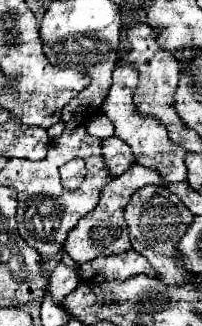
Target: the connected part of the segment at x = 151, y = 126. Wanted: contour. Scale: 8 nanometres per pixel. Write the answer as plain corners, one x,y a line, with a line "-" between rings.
118,66
114,70
114,76
112,76
112,88
104,100
104,104
100,106
102,114
108,116
116,128
114,136
124,140
132,152
134,152
134,158
138,164
142,166
148,166
148,168
154,168
160,172
160,176
170,184
170,182
184,182
186,180
186,166
184,166
184,156
186,156
186,150
182,146
176,146
164,126
156,120
156,118
148,118
148,116
140,116
136,110
134,110
134,104
132,104
132,92
134,92
134,86
138,84
138,72
132,68
132,66

